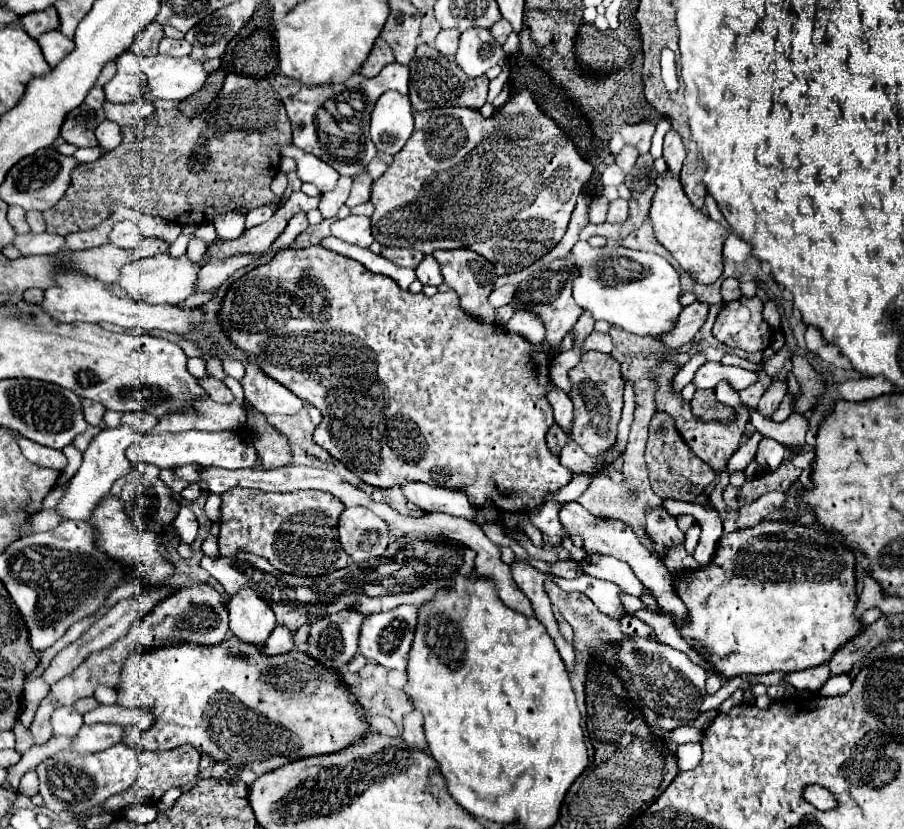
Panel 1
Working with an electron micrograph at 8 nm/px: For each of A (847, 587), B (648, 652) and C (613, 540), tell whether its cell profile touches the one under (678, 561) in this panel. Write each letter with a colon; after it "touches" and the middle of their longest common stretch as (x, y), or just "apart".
A: touches (686, 571)
B: apart
C: touches (667, 568)

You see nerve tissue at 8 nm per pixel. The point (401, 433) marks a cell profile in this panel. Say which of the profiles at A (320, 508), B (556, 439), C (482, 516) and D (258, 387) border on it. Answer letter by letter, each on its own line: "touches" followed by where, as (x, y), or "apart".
A: apart
B: touches (547, 443)
C: touches (447, 488)
D: touches (275, 379)

